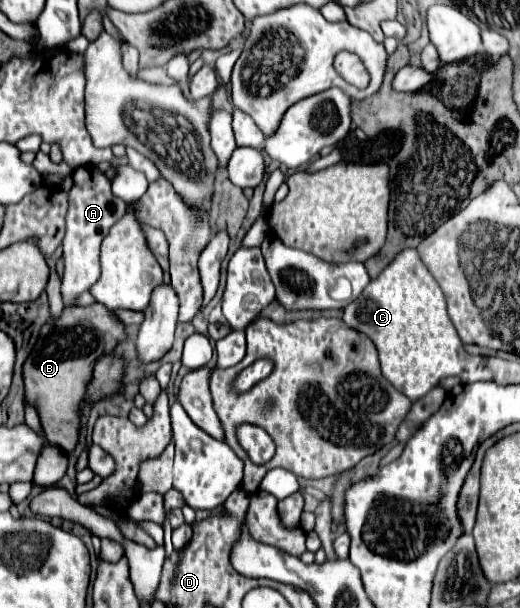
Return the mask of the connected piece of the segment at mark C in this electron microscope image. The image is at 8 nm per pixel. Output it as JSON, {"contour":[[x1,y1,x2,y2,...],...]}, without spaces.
{"contour":[[406,249,382,275,370,281,358,299,348,303,342,319,376,343,384,377,410,401,416,401,396,435,400,443,406,443,444,403,448,391,436,387,438,381,452,375,462,377,462,371,466,371,466,351,448,317,440,285,422,263,418,251]]}

